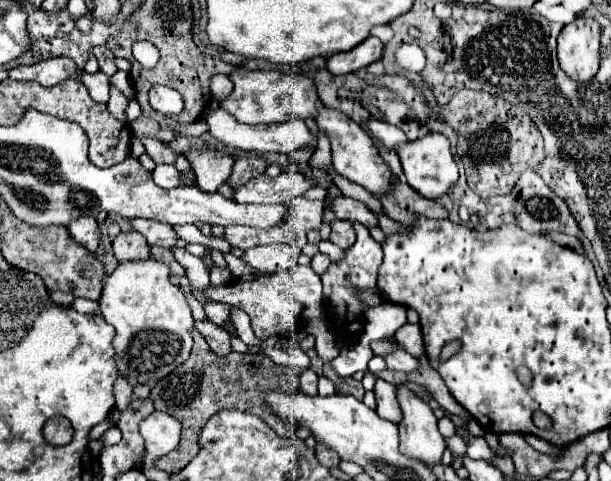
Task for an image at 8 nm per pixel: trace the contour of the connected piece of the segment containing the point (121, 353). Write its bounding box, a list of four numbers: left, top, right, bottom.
[99,259,195,385]

